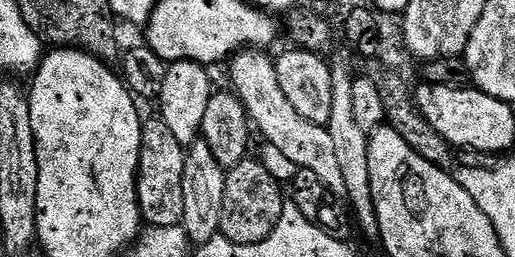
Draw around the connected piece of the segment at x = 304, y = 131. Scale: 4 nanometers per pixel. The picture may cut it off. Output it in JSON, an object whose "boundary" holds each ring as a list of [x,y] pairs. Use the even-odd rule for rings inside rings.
{"boundary":[[[242,50],[232,57],[228,65],[229,76],[233,79],[232,91],[237,93],[243,102],[252,125],[261,131],[261,136],[282,156],[290,160],[297,170],[311,170],[319,182],[334,196],[345,196],[343,174],[339,170],[339,161],[335,155],[335,145],[331,143],[328,127],[315,122],[307,122],[291,102],[287,102],[287,94],[279,87],[279,74],[274,57],[265,50]]]}

